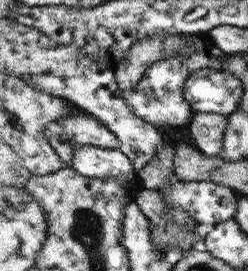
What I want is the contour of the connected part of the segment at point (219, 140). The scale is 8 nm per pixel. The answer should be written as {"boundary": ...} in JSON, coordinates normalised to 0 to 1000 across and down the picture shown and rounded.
{"boundary":[[[790,410],[770,480],[802,550],[851,579],[899,583],[919,458],[923,432],[895,417]]]}

